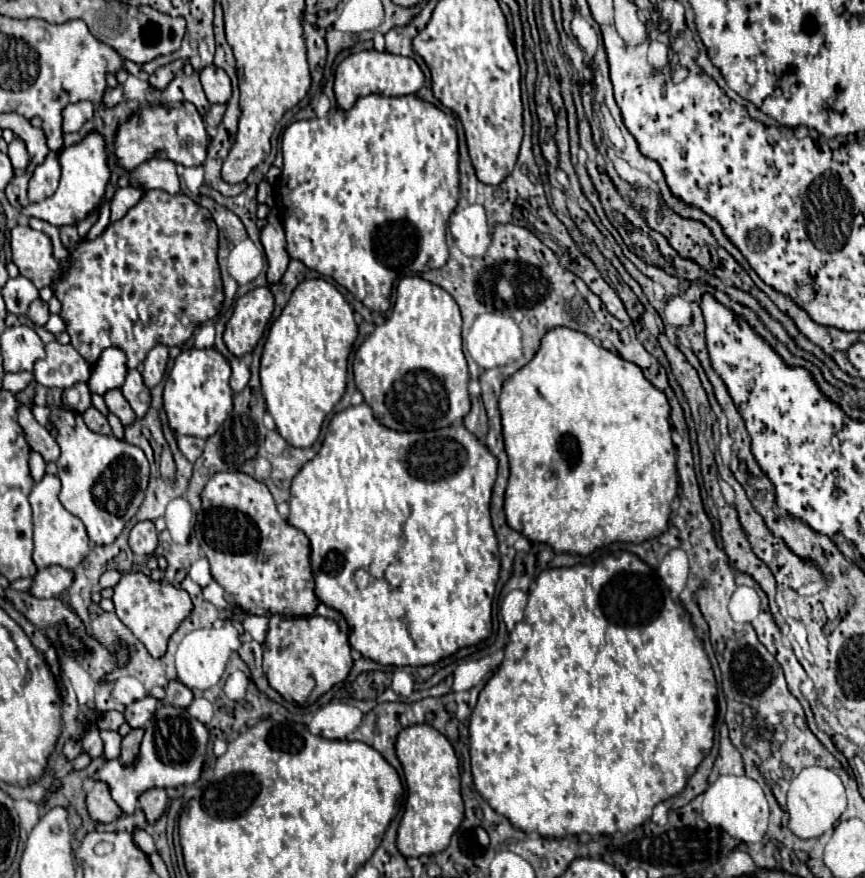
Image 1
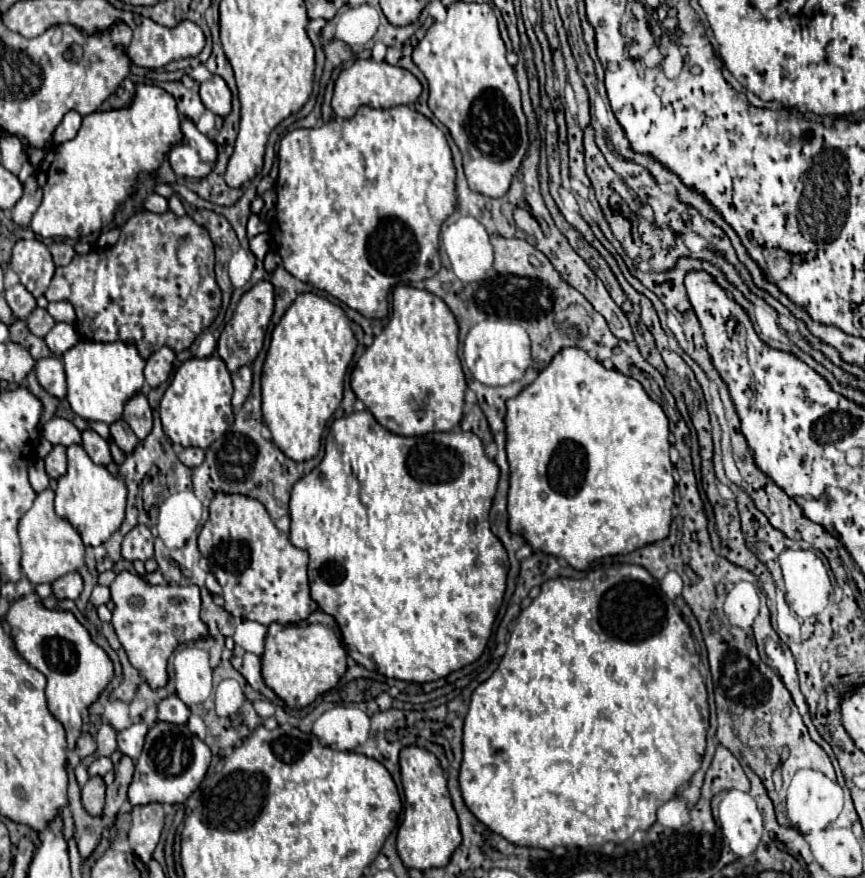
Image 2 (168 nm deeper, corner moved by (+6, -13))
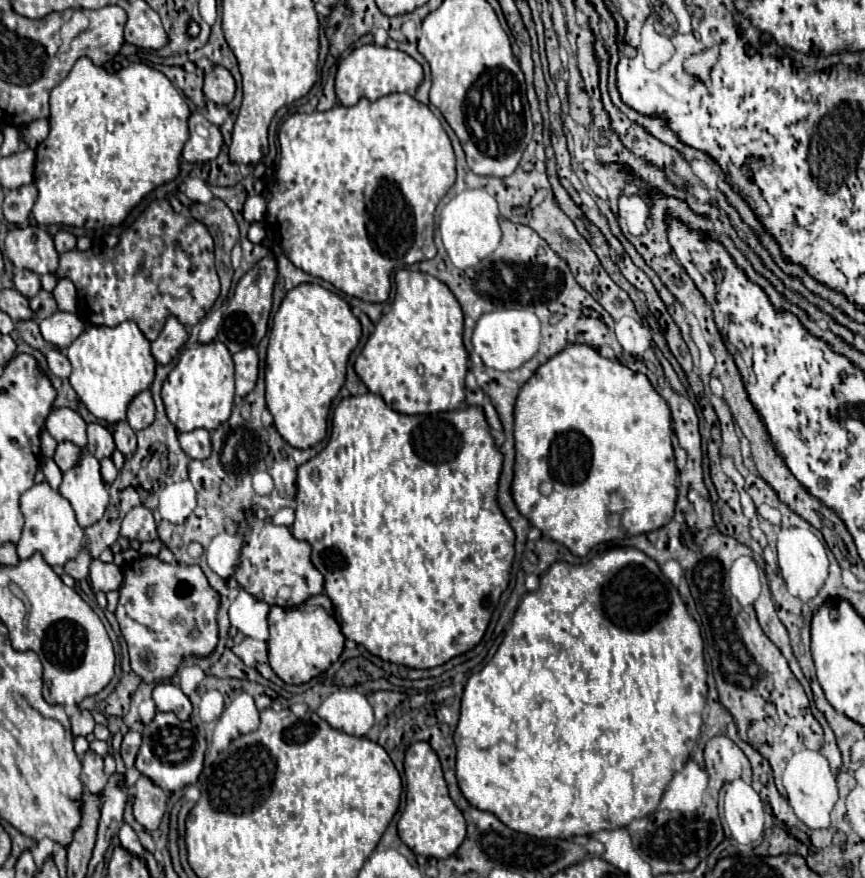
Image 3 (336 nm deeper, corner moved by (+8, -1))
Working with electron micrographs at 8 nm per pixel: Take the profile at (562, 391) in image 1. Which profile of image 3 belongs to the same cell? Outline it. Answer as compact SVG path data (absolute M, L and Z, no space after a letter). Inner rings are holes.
M567 345L533 373L515 401L515 477L511 489L517 511L577 557L585 557L591 547L603 541L661 529L671 521L677 499L671 435L669 407L645 375L601 357L589 345ZM543 481L553 485L549 495L539 491Z

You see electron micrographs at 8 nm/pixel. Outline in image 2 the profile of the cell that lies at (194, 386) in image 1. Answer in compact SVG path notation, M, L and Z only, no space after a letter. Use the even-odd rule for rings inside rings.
M211 355L205 359L187 359L175 371L173 381L161 399L159 415L163 421L163 431L177 445L207 449L233 425L231 395L231 375L219 355Z

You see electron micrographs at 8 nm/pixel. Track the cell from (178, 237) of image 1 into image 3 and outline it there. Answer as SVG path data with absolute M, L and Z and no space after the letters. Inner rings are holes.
M153 199L147 209L141 211L141 215L133 221L133 225L129 225L121 233L115 247L105 247L99 253L93 247L87 251L73 249L63 253L59 257L59 269L55 277L71 279L77 287L77 315L81 317L81 321L85 321L87 325L115 327L129 319L139 325L141 333L149 341L157 339L169 317L177 317L187 329L197 325L219 297L219 277L213 263L213 237L209 235L205 225L201 225L201 221L175 213L165 199Z

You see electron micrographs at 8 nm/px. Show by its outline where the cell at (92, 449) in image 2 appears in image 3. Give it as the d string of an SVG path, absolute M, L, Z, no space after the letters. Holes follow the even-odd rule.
M89 423L87 425L87 451L91 455L95 455L97 459L103 457L111 457L111 453L115 451L115 443L113 443L113 435L101 425L101 423Z

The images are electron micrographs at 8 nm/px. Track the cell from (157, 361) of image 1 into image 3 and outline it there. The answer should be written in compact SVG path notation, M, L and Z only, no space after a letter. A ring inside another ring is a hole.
M169 317L159 337L151 343L151 355L157 365L167 365L179 351L179 347L187 341L187 329L175 319Z

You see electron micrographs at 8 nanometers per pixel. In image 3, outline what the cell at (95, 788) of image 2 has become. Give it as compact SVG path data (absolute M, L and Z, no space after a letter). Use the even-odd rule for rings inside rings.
M87 751L83 757L81 781L89 793L101 793L105 787L107 775L103 773L103 759L95 751Z

